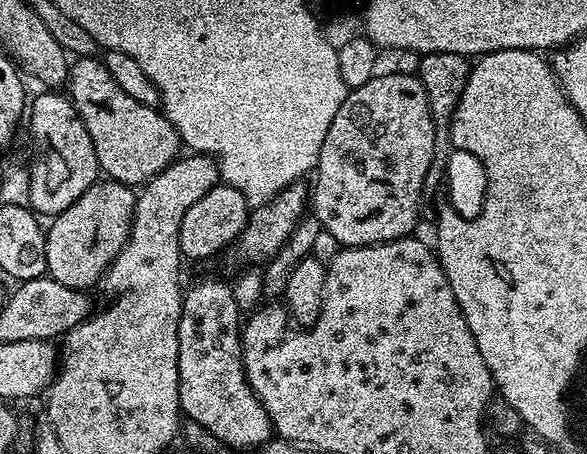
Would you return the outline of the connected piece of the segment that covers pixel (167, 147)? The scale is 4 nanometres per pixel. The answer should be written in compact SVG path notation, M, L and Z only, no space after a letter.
M82 56L71 61L68 69L67 95L72 105L78 110L86 130L90 130L90 142L94 142L94 154L98 154L101 173L109 180L120 184L143 186L153 180L158 173L172 165L173 160L181 155L180 135L159 107L151 108L148 104L139 104L118 81L112 72L100 61L100 58Z

